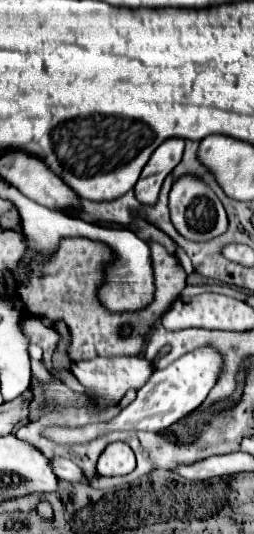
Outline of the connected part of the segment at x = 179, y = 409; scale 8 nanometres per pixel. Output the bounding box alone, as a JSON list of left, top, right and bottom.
[45,345,223,443]

